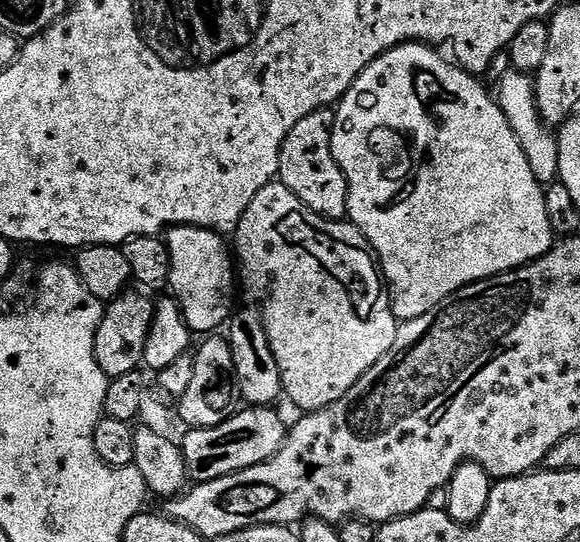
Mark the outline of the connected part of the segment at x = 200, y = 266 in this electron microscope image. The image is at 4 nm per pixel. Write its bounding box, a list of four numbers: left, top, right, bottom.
[165,225,237,334]

